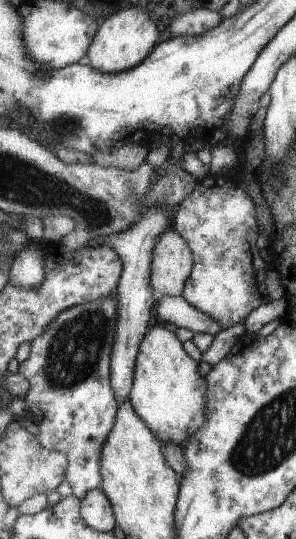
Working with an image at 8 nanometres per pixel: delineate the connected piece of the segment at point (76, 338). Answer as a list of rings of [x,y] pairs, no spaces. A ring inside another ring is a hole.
[[[116,294],[108,299],[96,300],[95,303],[83,303],[76,307],[64,310],[59,316],[56,316],[52,320],[52,324],[46,329],[43,335],[37,338],[33,343],[30,344],[31,350],[29,350],[29,357],[20,363],[19,373],[21,373],[30,382],[29,394],[27,394],[26,401],[33,408],[31,417],[35,424],[39,425],[38,441],[42,447],[46,449],[53,449],[54,451],[65,452],[67,457],[67,468],[65,470],[65,480],[72,488],[72,494],[81,498],[85,496],[86,492],[92,491],[93,489],[99,489],[102,481],[100,473],[100,456],[101,451],[104,448],[104,442],[107,440],[109,433],[115,426],[116,415],[119,414],[119,404],[117,402],[116,392],[113,388],[112,380],[112,367],[111,367],[111,356],[112,347],[115,346],[116,336],[116,322],[117,322],[117,311],[119,306],[116,304]]]

